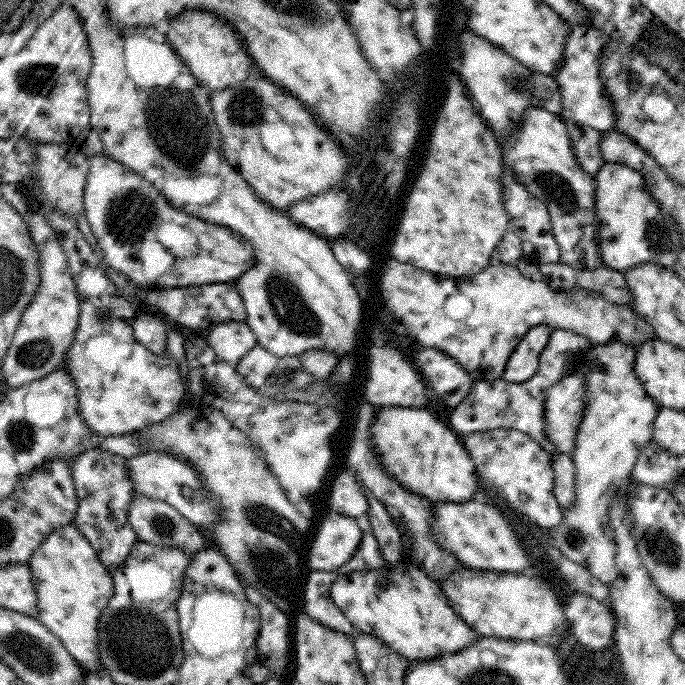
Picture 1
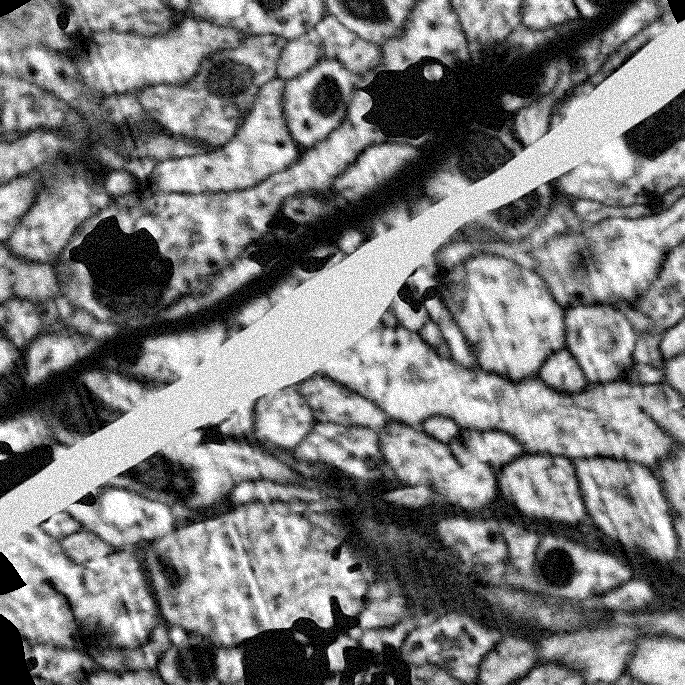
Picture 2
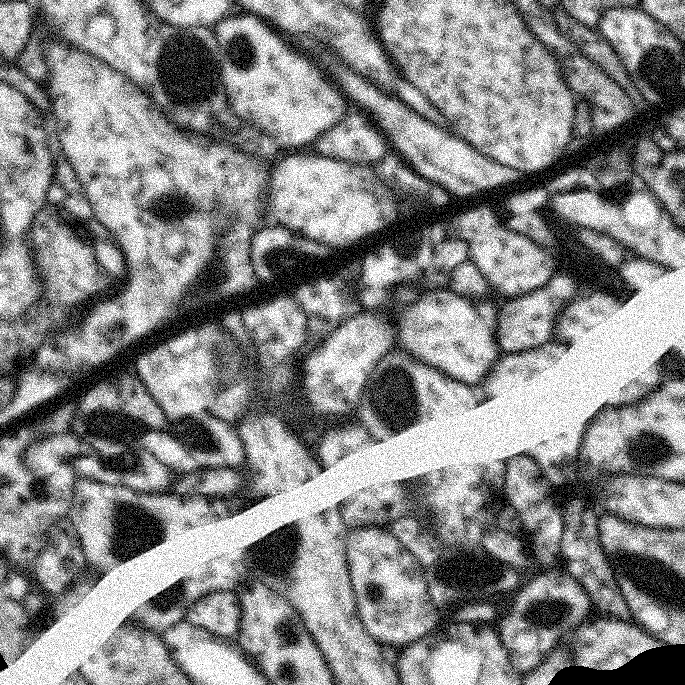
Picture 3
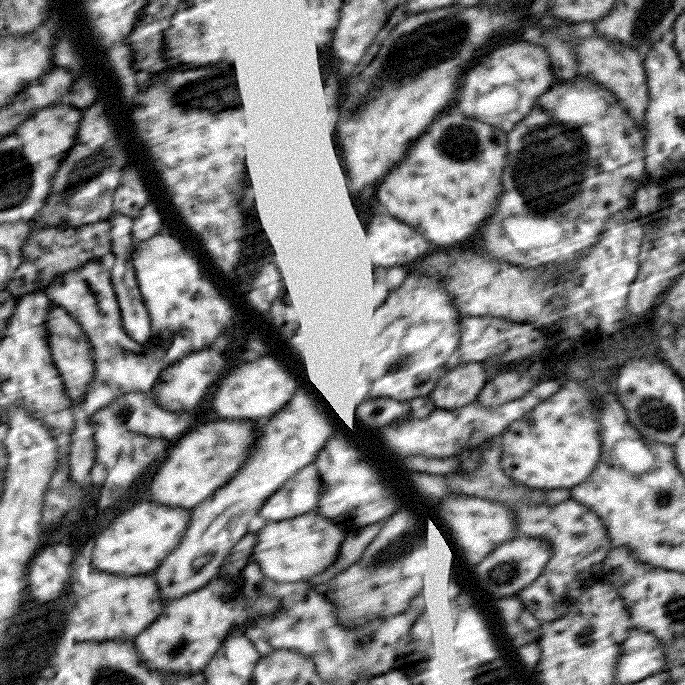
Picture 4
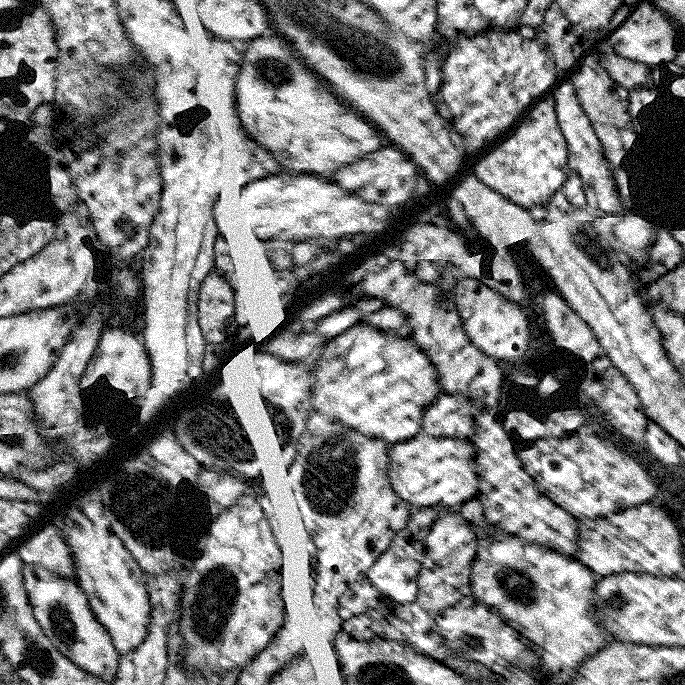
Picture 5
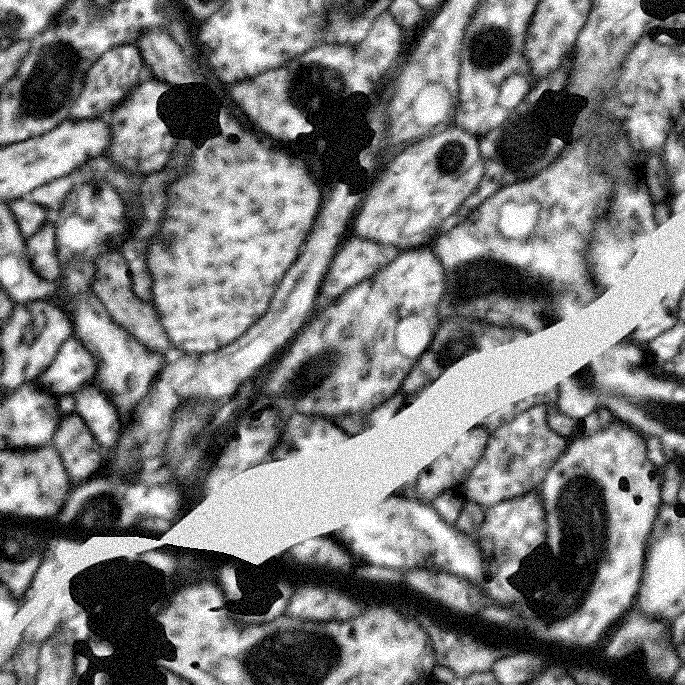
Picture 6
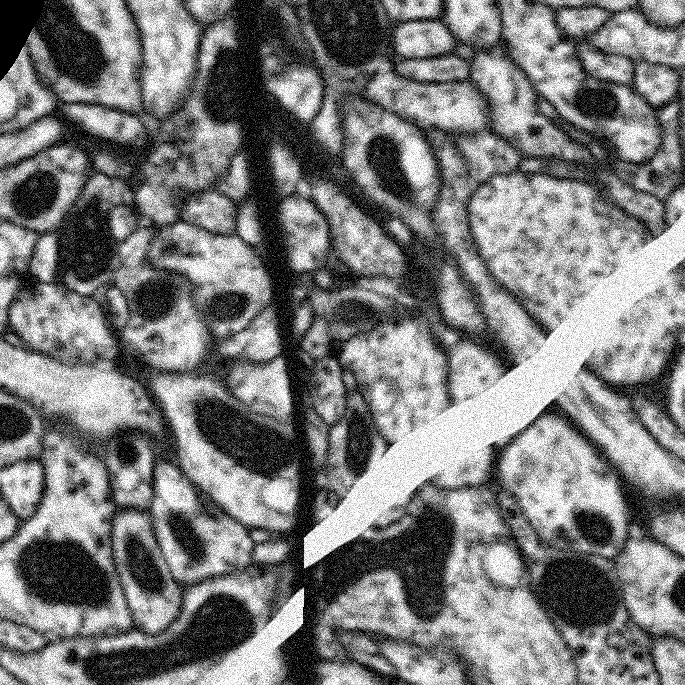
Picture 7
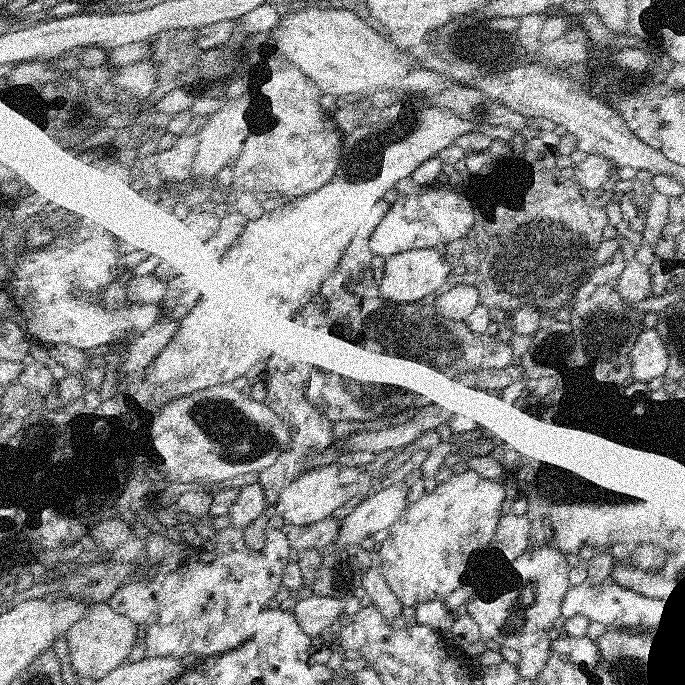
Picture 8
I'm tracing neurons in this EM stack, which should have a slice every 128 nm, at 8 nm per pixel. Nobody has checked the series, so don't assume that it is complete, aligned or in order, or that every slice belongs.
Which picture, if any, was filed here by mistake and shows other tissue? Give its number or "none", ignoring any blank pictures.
8

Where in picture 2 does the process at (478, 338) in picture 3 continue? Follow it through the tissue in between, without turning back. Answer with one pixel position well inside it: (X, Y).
(510, 320)

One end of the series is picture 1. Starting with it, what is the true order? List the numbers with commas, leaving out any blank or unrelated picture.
1, 4, 2, 5, 3, 7, 6

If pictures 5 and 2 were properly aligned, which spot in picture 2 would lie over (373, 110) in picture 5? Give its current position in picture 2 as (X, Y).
(222, 451)

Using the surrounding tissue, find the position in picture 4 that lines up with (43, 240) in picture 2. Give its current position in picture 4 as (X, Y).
(624, 101)

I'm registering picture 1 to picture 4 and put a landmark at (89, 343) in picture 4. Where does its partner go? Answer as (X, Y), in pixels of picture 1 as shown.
(566, 387)

